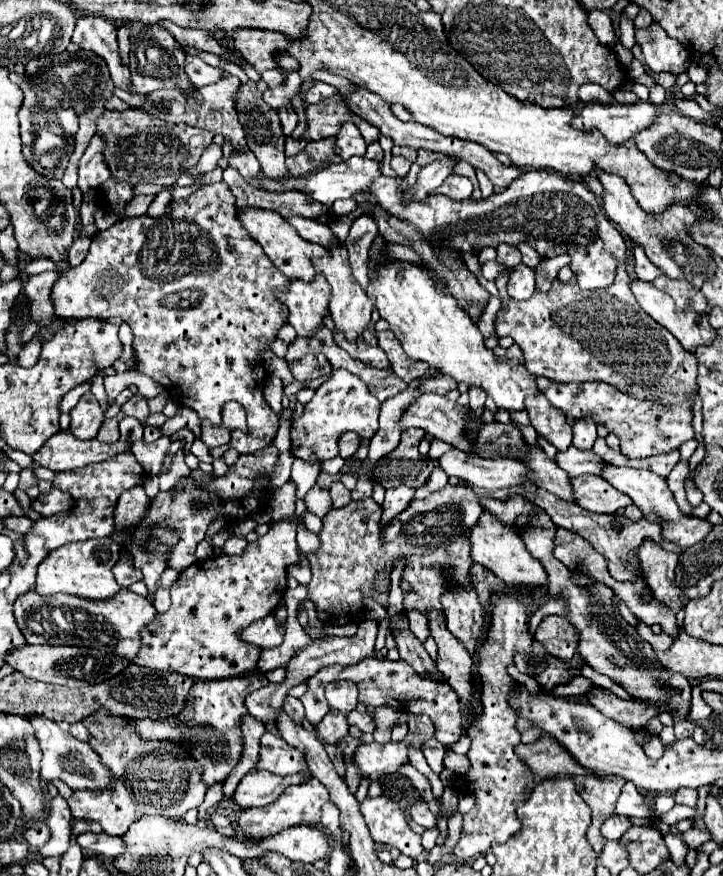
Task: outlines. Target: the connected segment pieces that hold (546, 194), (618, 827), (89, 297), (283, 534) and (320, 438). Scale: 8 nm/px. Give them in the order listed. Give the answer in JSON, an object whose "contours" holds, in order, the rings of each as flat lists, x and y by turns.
{"contours":[[[532,170,532,172,522,172,514,184,508,186,502,194,492,194,488,200,462,200,454,202,448,200,446,196,428,196,426,200,412,200,412,202,402,202,402,176,396,178,386,178,386,176,376,176,372,184,368,186,368,192,376,198,376,202,382,202,382,208,392,212,396,218,412,222,426,238,458,238,450,246,434,244,434,248,448,250,462,258,462,252,474,254,476,250,482,250,484,246,498,246,500,242,506,242,510,246,518,246,520,242,528,242,542,258,552,258,558,254,570,254,572,256,572,270,578,278,580,288,584,290,596,290,596,288,608,288,614,282,616,276,616,266,624,262,626,258,626,244,622,234,616,230,616,226,604,216,604,210,600,208,596,196,586,188,586,184,576,178,576,176,564,176,556,172,544,172,544,170]],[[610,816,610,818,602,824,600,832,602,832,608,840,618,840,628,828,630,828,630,818,628,818,628,816]],[[218,182,218,184,210,184,204,186,200,190,196,190,194,196,184,198,184,200,172,200,170,208,174,212,170,212,170,216,162,216,158,220,150,218,150,216,138,216,138,218,124,218,120,222,116,222,114,226,110,226,104,232,98,232,92,238,90,250,84,258,82,264,74,266,66,272,58,272,58,279,52,286,52,304,54,304,54,314,56,318,110,318,110,316,118,316,120,320,124,320,132,332,134,332,134,354,136,354,136,372,150,376,152,380,160,382,172,396,176,396,178,404,192,408,200,418,208,418,214,426,222,426,222,416,220,410,228,400,236,400,244,406,246,414,248,414,248,430,234,430,230,432,232,440,230,446,236,448,240,454,254,454,256,450,262,450,264,446,268,446,278,430,278,414,270,408,270,404,264,400,264,386,268,382,268,372,264,362,260,362,264,352,270,352,270,342,278,336,280,326,286,322,286,308,284,304,280,304,274,296,276,290,286,288,288,286,288,278,284,274,280,274,276,270,274,274,274,264,268,260,268,256,264,256,264,250,260,248,260,244,256,244,256,240,252,240,248,236,248,232,244,230,238,212,236,212,236,204,234,204,234,194,230,192,230,188,226,186,226,182]],[[294,522,272,524,272,528,264,536,248,544,244,552,238,556,222,554,198,560,198,564,192,564,192,568,180,572,180,578,176,580,176,584,172,584,170,610,158,614,152,624,140,630,142,646,132,662,152,670,192,676,194,680,222,680,228,676,242,676,254,672,260,658,260,648,242,642,238,638,238,632,240,628,246,628,254,620,270,616,274,612,276,604,282,600,286,590,286,568,296,560,298,560,298,544,296,544]],[[334,370,332,378,324,382,312,402,304,406,300,418,292,420,290,426,290,452,294,458,322,462,338,456,338,440,344,432,358,432,362,438,370,440,378,428,380,402,368,392,366,384,348,370]]]}

